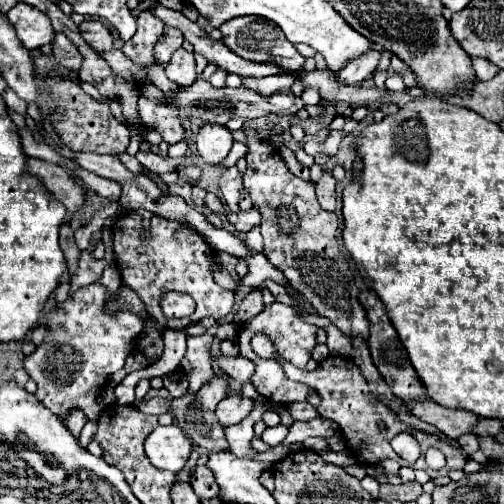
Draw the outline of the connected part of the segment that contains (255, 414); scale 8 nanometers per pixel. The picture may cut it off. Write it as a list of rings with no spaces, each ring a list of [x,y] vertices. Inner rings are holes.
[[[270,402],[260,406],[260,408],[254,408],[248,418],[242,420],[242,424],[236,424],[236,426],[228,426],[224,432],[226,432],[226,438],[230,442],[230,452],[238,458],[244,458],[244,456],[254,456],[256,452],[250,450],[250,440],[254,438],[254,430],[252,426],[262,418],[262,414],[268,410],[268,408],[274,408]]]

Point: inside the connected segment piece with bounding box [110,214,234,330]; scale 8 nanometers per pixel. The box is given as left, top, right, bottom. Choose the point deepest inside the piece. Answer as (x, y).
(170, 256)

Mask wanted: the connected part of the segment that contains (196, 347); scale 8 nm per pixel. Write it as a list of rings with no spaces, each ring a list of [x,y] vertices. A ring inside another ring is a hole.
[[[188,336],[188,350],[180,362],[178,372],[188,378],[190,392],[194,394],[200,390],[200,386],[204,386],[204,382],[210,382],[214,378],[210,344],[210,336]]]

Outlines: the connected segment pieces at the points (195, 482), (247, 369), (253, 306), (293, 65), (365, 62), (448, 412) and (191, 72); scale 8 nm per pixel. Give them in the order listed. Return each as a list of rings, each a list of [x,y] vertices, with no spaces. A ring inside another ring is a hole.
[[[196,466],[194,476],[190,478],[190,486],[198,498],[216,498],[218,496],[218,486],[216,486],[214,474],[212,474],[212,470],[208,470],[208,466]]]
[[[214,356],[214,362],[218,364],[218,368],[226,376],[230,376],[230,378],[234,378],[238,382],[246,382],[254,374],[254,366],[252,366],[252,362],[248,358],[240,358],[240,356],[234,356],[234,358],[232,356]]]
[[[250,290],[242,304],[240,304],[240,310],[234,314],[234,324],[242,326],[246,320],[250,320],[252,316],[260,314],[260,310],[264,310],[264,304],[262,304],[262,292],[260,290]]]
[[[240,16],[224,22],[220,26],[220,32],[224,36],[224,44],[238,54],[244,60],[284,60],[284,72],[296,72],[304,66],[304,56],[284,38],[284,32],[266,18],[256,16]]]
[[[372,48],[364,56],[350,60],[348,66],[336,74],[336,80],[340,82],[340,86],[358,84],[358,82],[370,78],[370,74],[374,74],[374,70],[378,68],[378,62],[380,62],[380,50]]]
[[[412,400],[406,402],[406,408],[420,418],[426,424],[432,424],[434,428],[438,428],[442,434],[446,434],[448,438],[458,438],[462,434],[468,434],[472,430],[472,426],[478,422],[478,416],[468,412],[468,410],[452,410],[440,404],[434,404],[432,400]]]
[[[184,48],[176,50],[164,70],[166,70],[166,76],[170,80],[178,82],[180,86],[190,86],[196,80],[196,60],[194,60],[194,54],[186,52]]]

